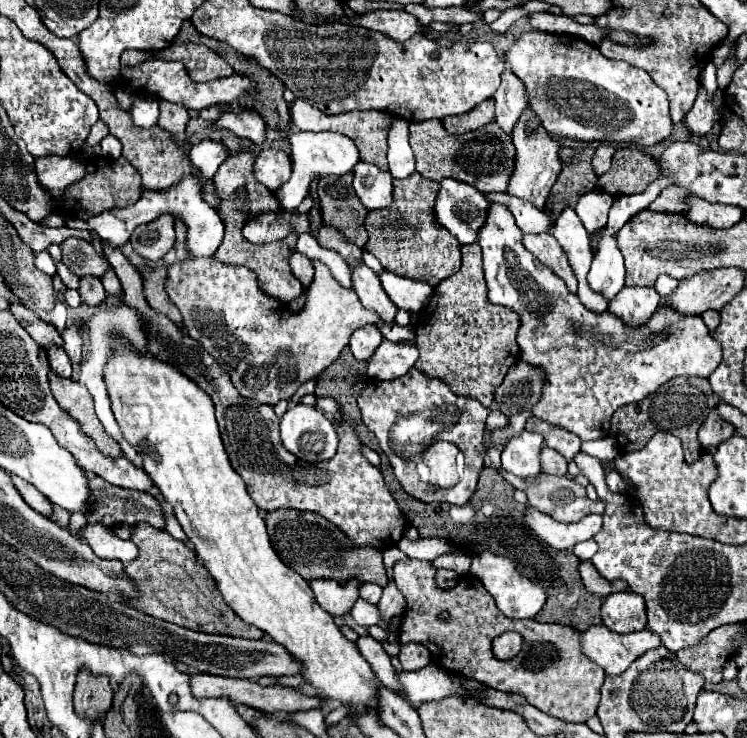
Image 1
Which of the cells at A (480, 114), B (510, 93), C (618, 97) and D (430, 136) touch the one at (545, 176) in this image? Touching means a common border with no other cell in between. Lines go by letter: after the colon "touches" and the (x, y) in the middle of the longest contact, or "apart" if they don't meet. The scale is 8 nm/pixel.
A: apart
B: touches (518, 119)
C: touches (538, 120)
D: touches (513, 162)

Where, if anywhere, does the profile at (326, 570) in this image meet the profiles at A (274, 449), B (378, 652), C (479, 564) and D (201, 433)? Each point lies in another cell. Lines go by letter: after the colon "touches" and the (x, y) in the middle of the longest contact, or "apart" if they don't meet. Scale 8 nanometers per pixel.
A: touches (331, 523)
B: apart
C: apart
D: touches (279, 556)

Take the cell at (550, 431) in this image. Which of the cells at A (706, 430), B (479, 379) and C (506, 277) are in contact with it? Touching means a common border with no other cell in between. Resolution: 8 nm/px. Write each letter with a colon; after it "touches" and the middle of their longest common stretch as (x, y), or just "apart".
A: apart
B: apart
C: touches (558, 426)

